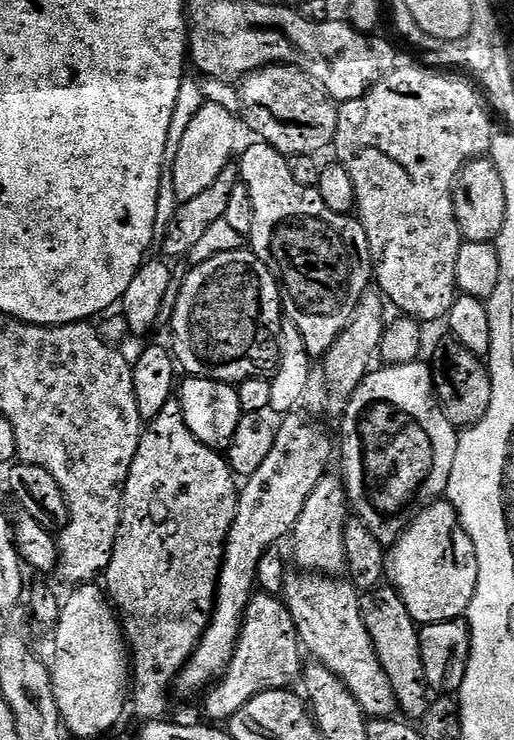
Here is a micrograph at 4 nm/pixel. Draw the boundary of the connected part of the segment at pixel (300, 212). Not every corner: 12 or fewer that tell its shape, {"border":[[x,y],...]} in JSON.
{"border":[[238,156],[251,251],[319,358],[373,283],[366,230],[290,174]]}

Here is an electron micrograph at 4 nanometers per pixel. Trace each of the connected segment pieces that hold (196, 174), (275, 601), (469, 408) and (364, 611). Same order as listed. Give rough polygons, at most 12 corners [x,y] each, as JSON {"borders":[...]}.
{"borders":[[[207,102],[170,160],[177,201],[233,163],[236,119]],[[253,595],[228,671],[203,697],[212,722],[301,679],[283,599]],[[445,338],[430,359],[440,409],[458,430],[490,410],[487,363]],[[396,589],[360,597],[397,709],[418,722],[430,703],[420,628]]]}

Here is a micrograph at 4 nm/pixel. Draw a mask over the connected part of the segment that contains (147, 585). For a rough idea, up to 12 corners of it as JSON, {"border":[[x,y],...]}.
{"border":[[147,421],[102,580],[147,722],[210,622],[238,477]]}

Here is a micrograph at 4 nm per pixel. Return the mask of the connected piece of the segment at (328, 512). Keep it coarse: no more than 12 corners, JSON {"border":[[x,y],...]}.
{"border":[[326,474],[292,530],[301,569],[345,571],[348,493]]}

